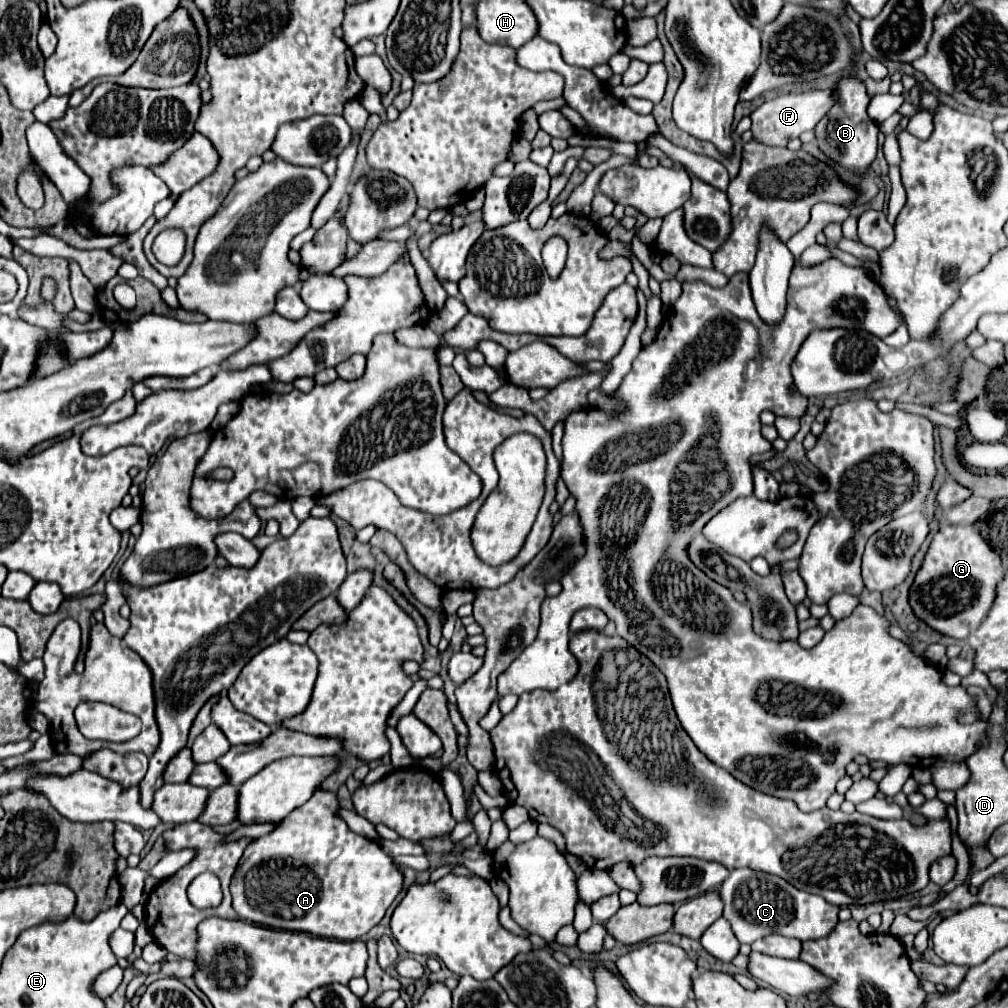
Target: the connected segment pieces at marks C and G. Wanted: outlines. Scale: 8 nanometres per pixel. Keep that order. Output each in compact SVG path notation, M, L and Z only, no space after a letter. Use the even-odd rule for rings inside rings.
M751 868L733 870L721 886L721 898L725 902L723 918L731 922L731 928L741 944L751 944L765 934L791 936L801 942L815 940L829 934L829 930L837 924L839 906L829 904L821 896L801 892L779 876L755 872Z
M941 524L935 534L921 570L911 586L909 602L915 616L957 640L965 640L987 618L997 596L997 584L1003 580L1005 568L999 554L973 526Z

